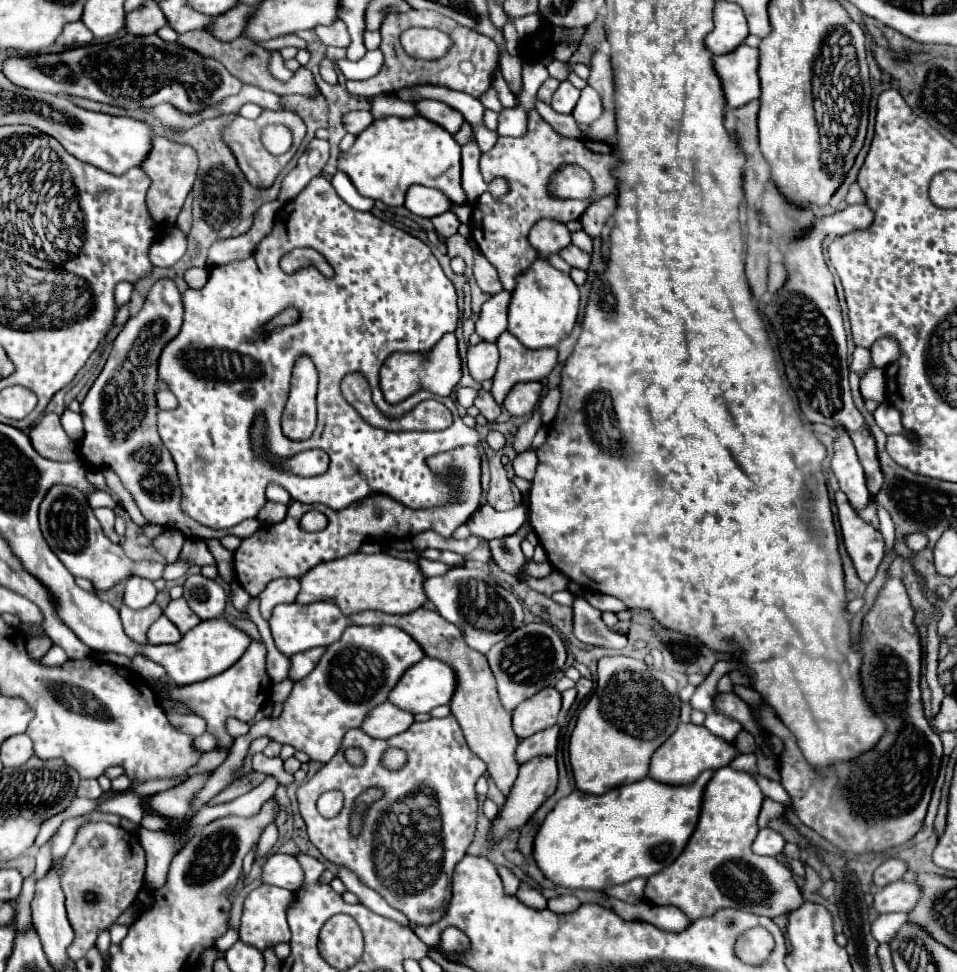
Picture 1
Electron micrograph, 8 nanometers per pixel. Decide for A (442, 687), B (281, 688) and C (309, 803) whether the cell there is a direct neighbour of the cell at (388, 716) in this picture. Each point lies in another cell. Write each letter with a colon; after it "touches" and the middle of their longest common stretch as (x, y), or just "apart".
A: touches (400, 707)
B: apart
C: touches (383, 738)

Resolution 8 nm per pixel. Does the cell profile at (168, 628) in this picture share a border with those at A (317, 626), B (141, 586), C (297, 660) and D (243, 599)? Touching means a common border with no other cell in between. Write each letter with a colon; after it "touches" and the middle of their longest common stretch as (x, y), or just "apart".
A: apart
B: apart
C: apart
D: apart

